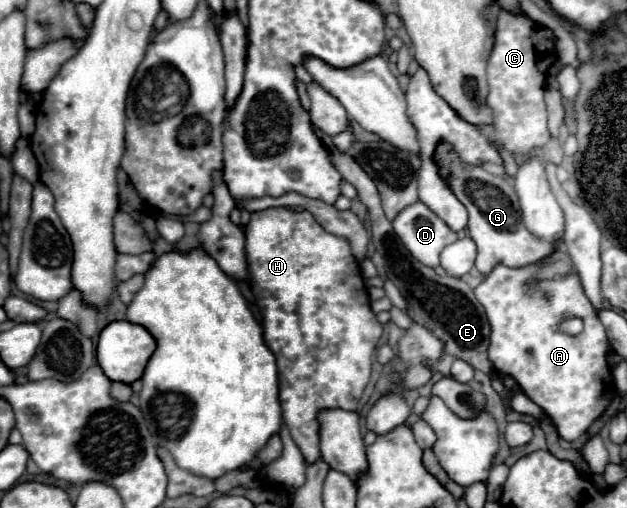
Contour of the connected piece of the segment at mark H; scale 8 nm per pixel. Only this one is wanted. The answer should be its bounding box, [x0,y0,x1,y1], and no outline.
[245,207,383,463]

